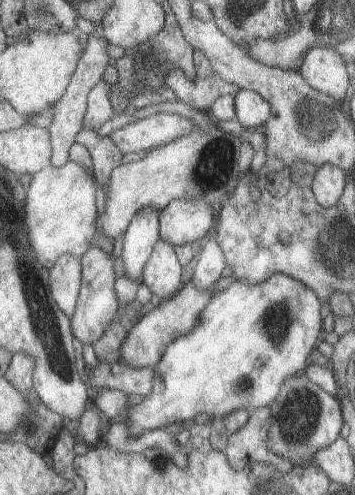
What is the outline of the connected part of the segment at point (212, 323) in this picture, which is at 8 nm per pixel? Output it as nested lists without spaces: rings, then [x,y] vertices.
[[[274,272],[266,282],[260,284],[236,280],[224,292],[218,292],[204,308],[202,322],[188,336],[172,342],[162,360],[154,366],[156,380],[152,394],[148,394],[142,404],[126,412],[126,418],[132,422],[132,434],[156,430],[172,422],[190,422],[202,412],[206,412],[210,418],[224,418],[236,410],[270,406],[280,394],[282,384],[288,378],[304,372],[312,350],[320,344],[324,336],[324,320],[320,316],[322,304],[324,302],[316,290],[292,276],[286,276],[284,272]]]

